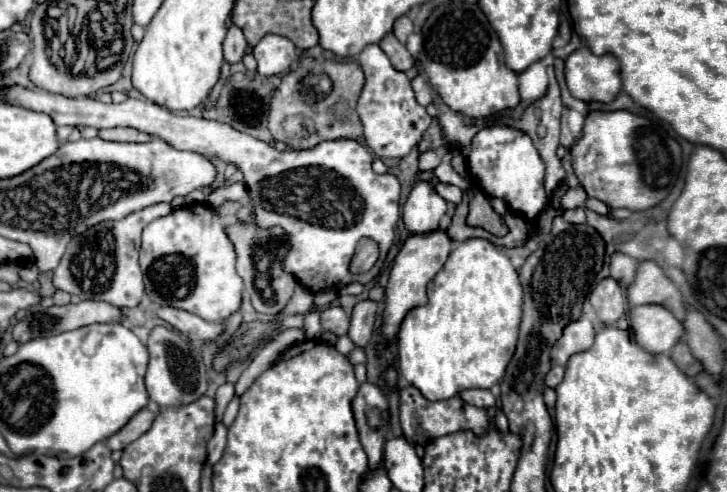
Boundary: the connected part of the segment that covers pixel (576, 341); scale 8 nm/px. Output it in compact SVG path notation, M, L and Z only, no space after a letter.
M580 316L574 322L570 322L562 330L562 336L556 340L556 344L550 350L552 362L558 364L558 366L566 366L566 362L568 362L568 358L572 354L588 350L592 346L594 334L596 334L594 324L588 318L584 318L584 316Z

